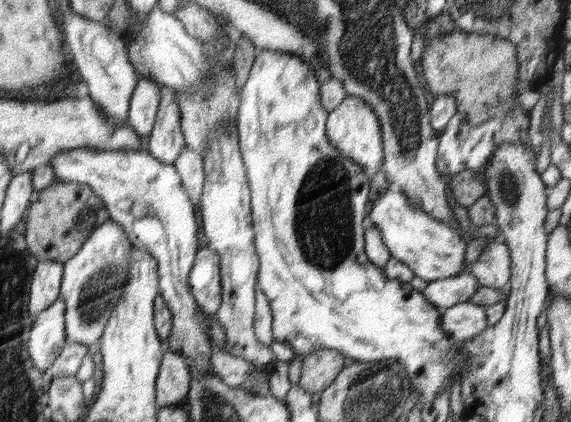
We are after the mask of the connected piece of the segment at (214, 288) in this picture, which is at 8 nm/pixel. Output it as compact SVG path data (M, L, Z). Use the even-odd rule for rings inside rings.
M200 242L195 262L188 276L188 285L193 299L203 314L215 314L221 306L221 281L218 254Z

